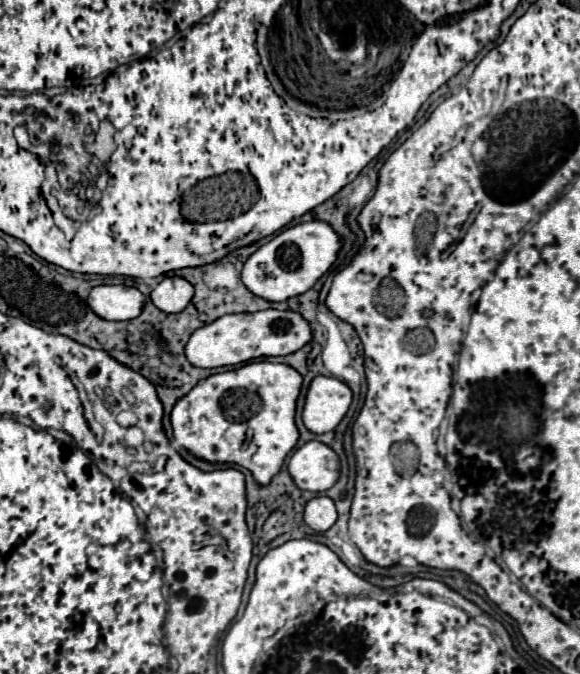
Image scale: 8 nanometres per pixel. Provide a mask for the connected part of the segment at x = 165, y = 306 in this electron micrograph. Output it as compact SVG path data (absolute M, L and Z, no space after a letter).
M165 276L151 292L151 300L153 304L167 312L181 312L193 298L193 286L179 276Z

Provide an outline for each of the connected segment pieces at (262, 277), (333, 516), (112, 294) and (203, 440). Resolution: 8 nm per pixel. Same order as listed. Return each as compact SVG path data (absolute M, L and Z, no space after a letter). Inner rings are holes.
M303 222L283 230L273 240L263 244L257 252L253 252L245 262L245 272L241 272L241 280L255 296L269 302L283 302L307 292L335 262L339 248L341 242L327 222Z
M315 496L305 504L305 512L303 512L303 520L309 528L317 530L317 532L325 532L329 530L335 520L337 520L337 510L335 504L329 496Z
M95 286L89 294L89 308L105 320L133 320L143 310L145 296L129 286Z
M251 362L235 370L213 374L175 404L171 412L173 434L177 442L189 448L189 452L195 452L197 458L239 464L251 470L259 484L269 484L299 438L295 402L301 382L297 370L275 362ZM229 434L239 438L229 442Z

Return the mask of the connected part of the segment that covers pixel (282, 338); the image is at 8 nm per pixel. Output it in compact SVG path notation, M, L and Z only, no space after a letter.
M263 310L255 314L225 314L215 322L197 328L187 346L185 356L197 368L221 368L237 366L263 356L287 356L303 348L311 340L309 324L297 312Z

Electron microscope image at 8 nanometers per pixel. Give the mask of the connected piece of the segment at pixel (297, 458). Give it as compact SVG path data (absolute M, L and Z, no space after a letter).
M311 440L295 450L287 468L301 490L325 492L339 478L339 456L325 444Z

